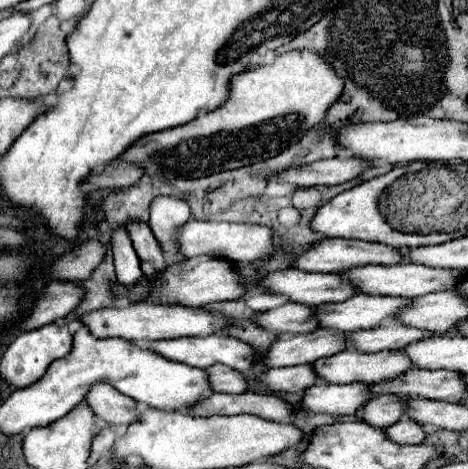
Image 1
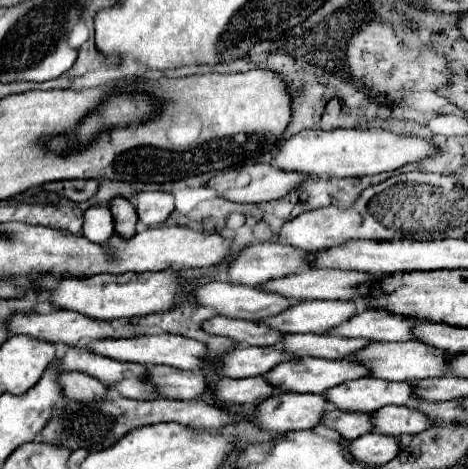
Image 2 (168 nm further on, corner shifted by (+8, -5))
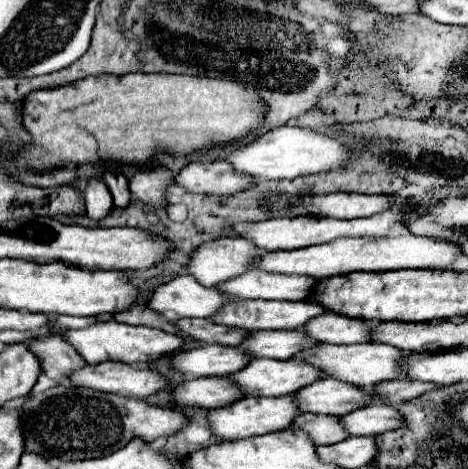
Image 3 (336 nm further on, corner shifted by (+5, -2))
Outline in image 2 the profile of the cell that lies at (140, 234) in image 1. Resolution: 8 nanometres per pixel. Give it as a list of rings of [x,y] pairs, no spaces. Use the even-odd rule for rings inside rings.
[[[116,197],[116,199],[110,203],[110,211],[112,211],[112,215],[114,215],[116,233],[118,233],[120,237],[124,237],[124,239],[134,237],[138,217],[136,217],[136,209],[130,205],[130,201],[126,201],[126,199],[122,199],[122,197]]]

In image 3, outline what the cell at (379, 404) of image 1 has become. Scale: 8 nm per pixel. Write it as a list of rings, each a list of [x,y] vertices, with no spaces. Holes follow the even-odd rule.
[[[297,414],[291,428],[299,428],[309,434],[309,438],[319,444],[335,444],[345,440],[349,434],[339,424],[335,416],[321,416],[321,414]]]

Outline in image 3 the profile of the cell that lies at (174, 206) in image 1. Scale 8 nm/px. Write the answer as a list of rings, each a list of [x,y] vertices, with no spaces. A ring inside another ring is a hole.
[[[165,166],[153,170],[141,170],[129,178],[131,196],[151,206],[165,204],[165,192],[169,184],[173,184],[173,174]]]

